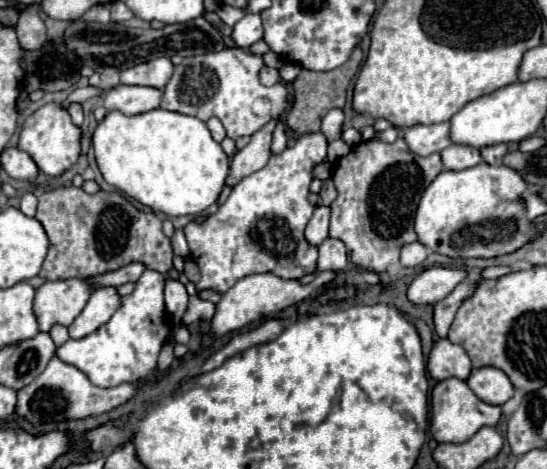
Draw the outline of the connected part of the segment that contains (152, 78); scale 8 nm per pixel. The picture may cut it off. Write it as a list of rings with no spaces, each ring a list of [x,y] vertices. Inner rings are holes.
[[[165,56],[137,64],[133,68],[127,68],[121,72],[121,84],[129,86],[151,86],[163,90],[167,80],[171,78],[173,72],[173,62],[167,60]]]

